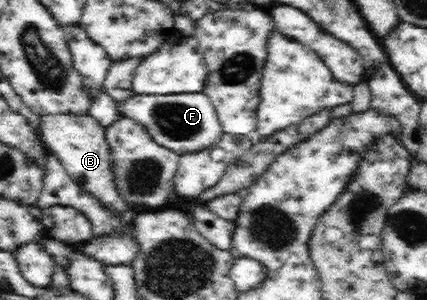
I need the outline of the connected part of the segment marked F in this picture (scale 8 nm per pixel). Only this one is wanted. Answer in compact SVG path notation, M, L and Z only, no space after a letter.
M204 93L174 94L171 96L132 95L130 99L117 103L118 115L130 117L142 122L152 139L166 149L176 153L192 153L210 148L220 141L224 133L216 108L211 104L210 98Z

